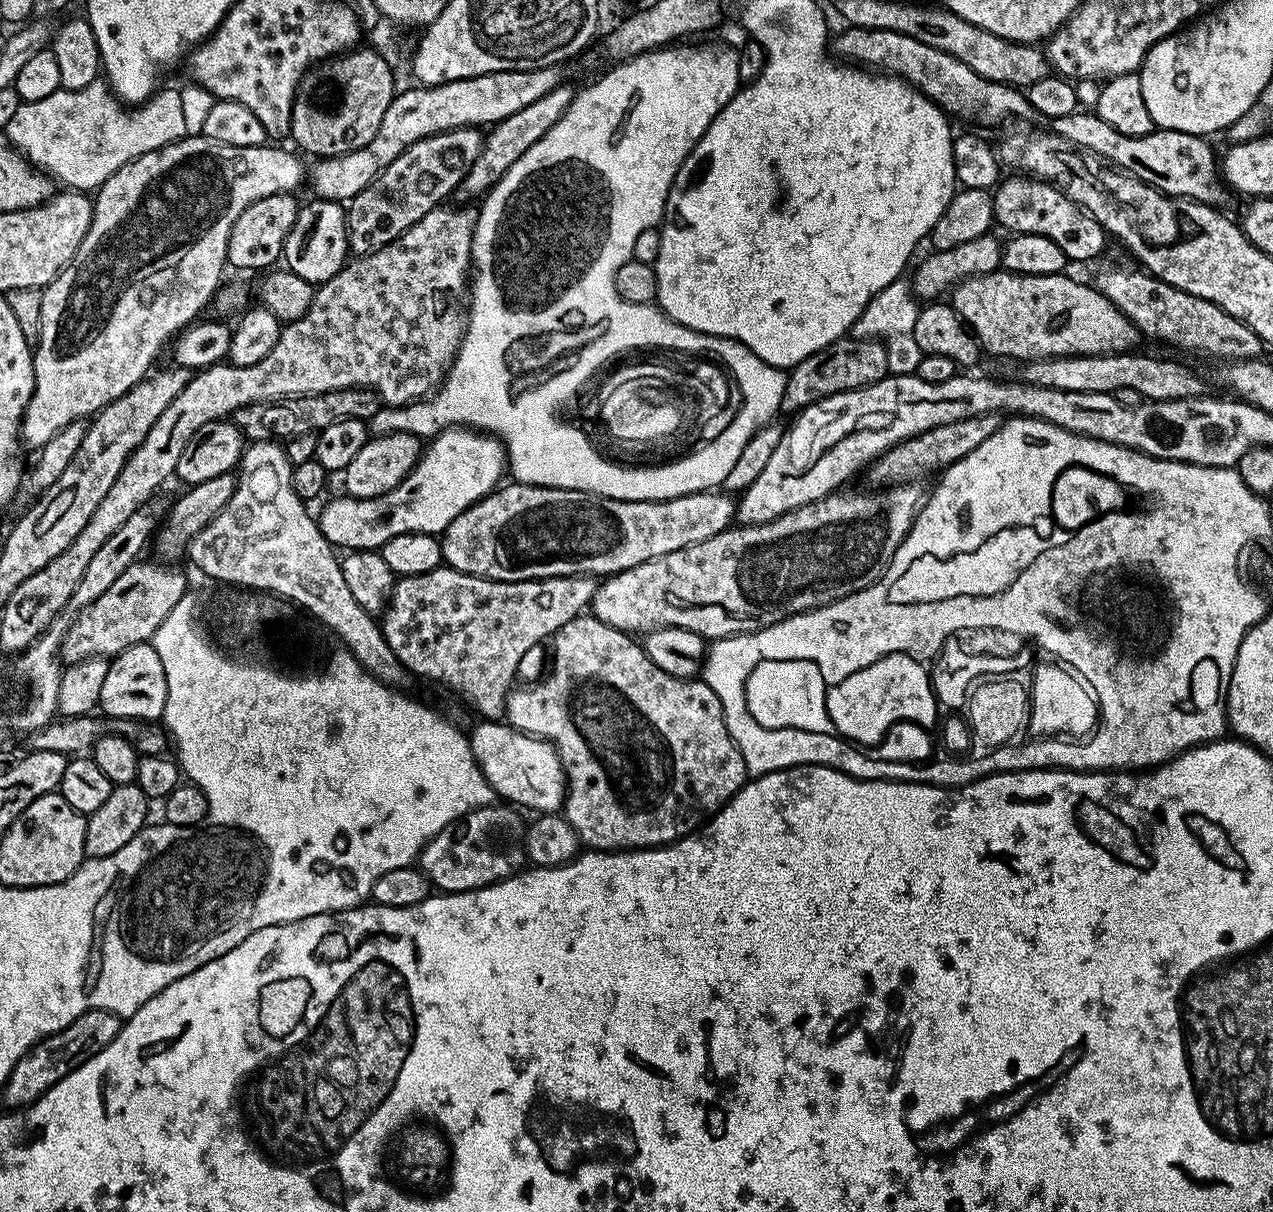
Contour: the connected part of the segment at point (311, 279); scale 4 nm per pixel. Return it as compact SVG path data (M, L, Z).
M312 198L309 204L301 203L294 218L294 226L290 226L290 232L286 234L283 267L313 286L319 286L334 278L334 274L340 272L349 256L345 205L319 198Z

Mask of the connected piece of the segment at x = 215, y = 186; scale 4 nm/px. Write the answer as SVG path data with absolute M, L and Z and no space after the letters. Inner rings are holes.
M202 134L199 136L187 135L183 140L175 140L172 144L162 146L158 150L150 150L138 158L134 158L126 166L122 166L101 188L95 189L92 200L92 221L90 230L86 230L86 238L78 246L74 258L67 264L54 280L43 289L42 298L42 334L40 341L34 346L32 361L34 362L34 394L30 398L28 408L24 411L24 418L20 422L20 434L25 445L33 450L39 450L44 444L54 438L68 423L83 420L105 408L111 401L122 394L126 394L133 386L140 383L153 371L152 363L160 352L164 343L184 331L201 315L204 307L213 303L214 297L225 279L224 268L228 264L228 239L234 222L238 222L238 214L246 210L258 198L270 198L270 194L279 192L295 193L296 187L306 180L305 165L300 165L301 157L295 151L287 152L284 148L268 148L264 144L258 146L226 146L222 142L207 140Z

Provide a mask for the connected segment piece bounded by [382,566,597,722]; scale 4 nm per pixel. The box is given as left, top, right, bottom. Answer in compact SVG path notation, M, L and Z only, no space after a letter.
M441 566L426 574L401 576L393 583L390 603L382 613L384 637L390 650L394 650L394 654L404 663L404 667L409 673L417 672L418 675L425 676L428 680L437 680L438 683L445 684L452 692L460 692L461 698L480 715L480 718L488 722L496 722L505 715L508 707L508 693L517 683L516 671L519 670L520 663L527 658L528 652L534 651L544 639L545 643L549 638L555 636L559 628L566 626L566 622L570 622L575 616L581 615L591 605L596 593L596 585L597 581L590 576L555 576L545 580L506 582L505 580L488 580L484 576L471 576L465 572L459 572L457 568Z

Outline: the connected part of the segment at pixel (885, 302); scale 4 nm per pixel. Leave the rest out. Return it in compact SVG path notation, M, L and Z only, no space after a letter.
M900 277L879 292L852 324L851 335L855 339L873 338L881 341L887 351L888 370L891 375L913 375L923 352L914 337L914 325L920 306L911 290L911 281Z

